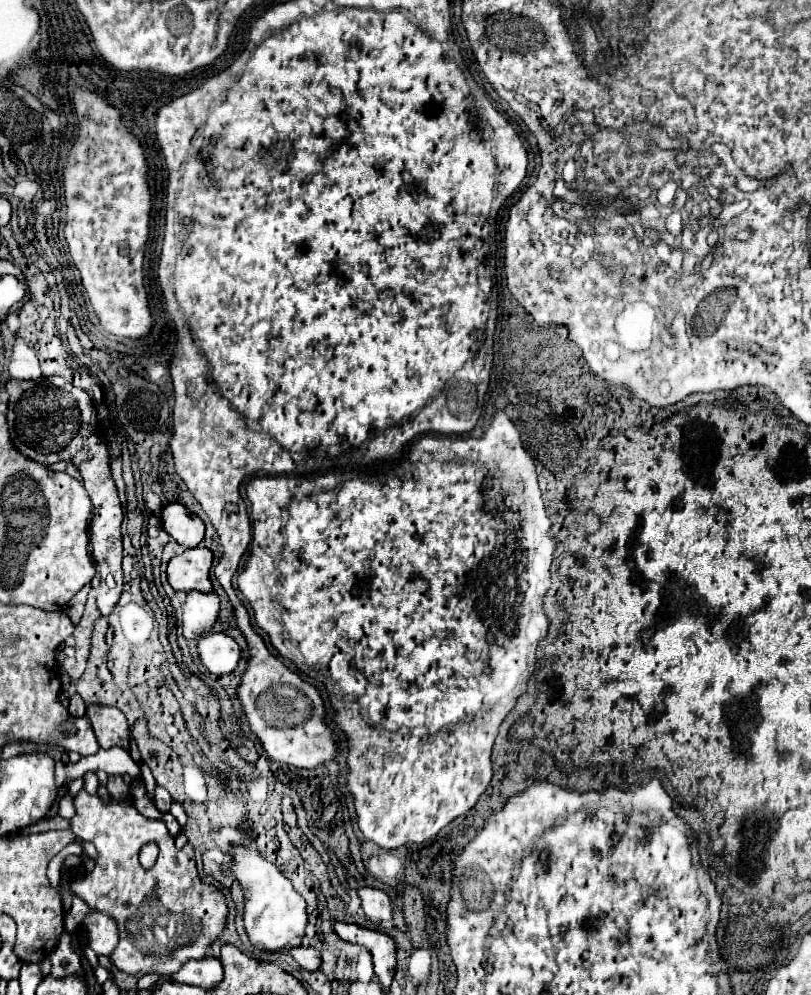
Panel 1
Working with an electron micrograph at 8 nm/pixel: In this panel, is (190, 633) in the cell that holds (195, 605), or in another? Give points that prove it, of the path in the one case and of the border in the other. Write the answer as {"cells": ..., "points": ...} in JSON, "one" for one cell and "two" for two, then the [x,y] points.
{"cells":"one","points":[[194,620]]}

